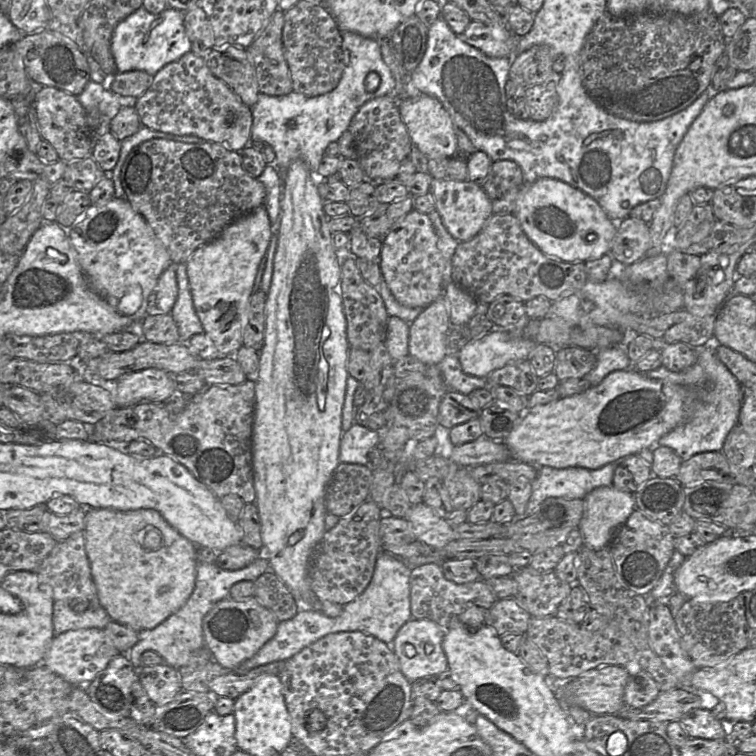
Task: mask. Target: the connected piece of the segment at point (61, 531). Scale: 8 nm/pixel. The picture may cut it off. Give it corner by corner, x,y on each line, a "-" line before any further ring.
80,506
69,514
57,515
47,509
42,518
42,532
50,534
57,541
61,541
73,533
84,531
88,510
88,508

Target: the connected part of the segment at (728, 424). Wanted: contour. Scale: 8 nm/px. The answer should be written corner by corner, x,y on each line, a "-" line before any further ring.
714,342
697,347
697,360
694,365
681,372
672,372
663,365
655,370
644,373
648,378
661,380
663,382
670,382
678,384
686,388
705,388
702,392
703,403
697,404
694,412
683,423
676,428
662,436
654,445
653,451
658,447
669,447
674,450
682,461
690,459
692,456
704,452
719,452
722,450
724,442
730,431
738,424
739,413
743,400
743,388
730,373
726,366
718,359
715,350

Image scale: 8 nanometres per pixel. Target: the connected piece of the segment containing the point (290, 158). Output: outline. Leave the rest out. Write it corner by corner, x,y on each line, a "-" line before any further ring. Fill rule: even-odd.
349,31
342,32
342,40
345,69
334,90
316,97
308,97
294,90
283,96
260,93
251,108
253,125
250,141
261,140
273,147
276,153
273,165
282,175
295,160
304,161
312,173
317,173
327,146
338,142
359,108
370,99
395,94
396,82
382,58
379,41
-
370,72
380,77
375,91
366,90
365,80

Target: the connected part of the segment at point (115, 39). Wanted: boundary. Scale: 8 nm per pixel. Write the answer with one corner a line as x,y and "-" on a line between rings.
141,6
121,21
114,29
111,43
118,72
138,70
155,76
166,65
191,52
191,42
185,32
184,16
184,12
169,7
159,14
152,14

